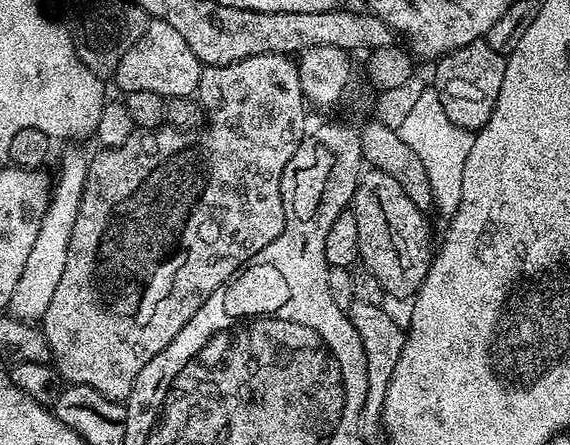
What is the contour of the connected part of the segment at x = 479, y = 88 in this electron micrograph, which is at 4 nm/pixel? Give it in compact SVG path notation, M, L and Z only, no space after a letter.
M476 40L470 46L462 46L435 61L434 87L442 102L442 110L454 126L478 130L488 119L498 102L498 90L502 90L502 74L506 74L506 58L498 54L484 40Z

